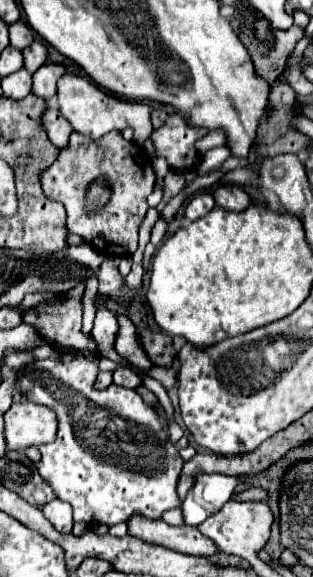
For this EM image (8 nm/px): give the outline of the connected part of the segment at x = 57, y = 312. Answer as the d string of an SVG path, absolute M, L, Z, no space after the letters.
M75 285L71 291L65 293L65 299L57 305L39 305L35 309L25 311L23 321L33 323L39 333L57 349L89 349L97 351L97 345L91 335L81 331L81 295L85 285Z

